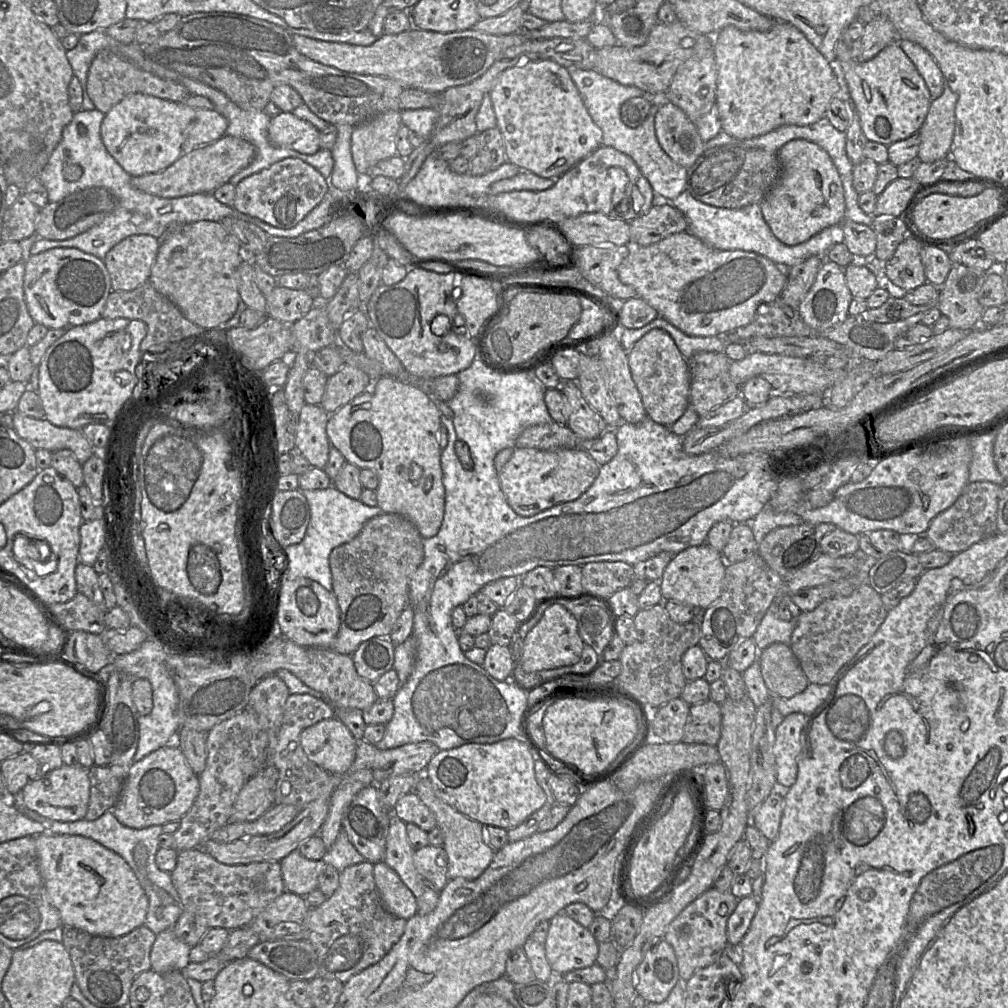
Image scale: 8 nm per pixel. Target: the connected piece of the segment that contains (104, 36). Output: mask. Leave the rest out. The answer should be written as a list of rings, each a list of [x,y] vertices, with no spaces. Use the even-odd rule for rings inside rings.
[[[94,30],[79,35],[77,45],[66,52],[66,57],[72,67],[73,74],[79,79],[81,89],[83,110],[94,110],[95,105],[87,93],[87,75],[90,64],[94,57],[105,48],[123,44],[113,39],[106,30]]]

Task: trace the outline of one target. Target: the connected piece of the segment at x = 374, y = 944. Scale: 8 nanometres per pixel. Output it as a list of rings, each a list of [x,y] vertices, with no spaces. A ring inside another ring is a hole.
[[[368,861],[339,872],[339,887],[325,902],[310,908],[307,916],[308,940],[318,956],[317,976],[345,983],[353,975],[380,961],[401,938],[407,920],[391,914],[381,901],[374,879],[374,864]]]

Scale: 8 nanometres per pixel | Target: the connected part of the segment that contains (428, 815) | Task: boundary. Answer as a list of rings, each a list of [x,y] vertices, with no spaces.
[[[415,792],[401,796],[394,807],[396,814],[405,823],[413,823],[426,832],[437,827],[434,814]]]

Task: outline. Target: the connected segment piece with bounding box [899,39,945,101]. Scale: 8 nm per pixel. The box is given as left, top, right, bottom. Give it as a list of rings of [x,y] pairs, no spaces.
[[[899,40],[899,46],[924,79],[931,100],[941,96],[945,79],[934,58],[920,45],[910,40]]]

